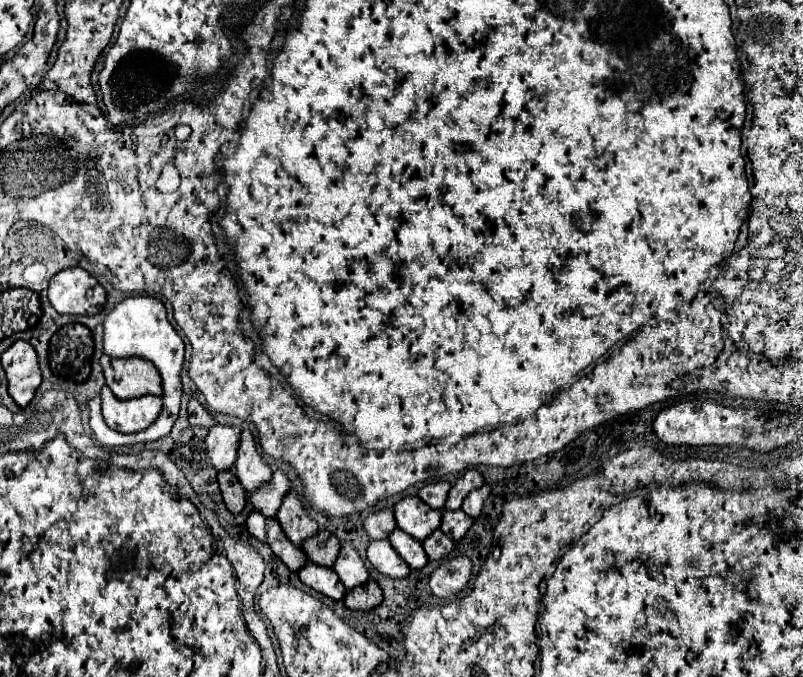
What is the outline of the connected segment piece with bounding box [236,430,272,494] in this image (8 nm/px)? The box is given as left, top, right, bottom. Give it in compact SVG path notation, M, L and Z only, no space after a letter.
M250 430L242 432L236 460L236 476L248 494L256 492L260 486L272 480L272 470L262 462L262 456L256 450L256 442Z

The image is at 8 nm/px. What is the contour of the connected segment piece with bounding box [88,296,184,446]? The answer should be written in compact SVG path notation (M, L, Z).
M130 296L122 300L106 318L104 318L104 352L108 356L126 358L126 356L140 356L150 360L160 376L162 376L162 410L160 416L142 432L136 434L122 434L106 426L102 412L100 412L100 398L92 398L88 402L90 408L90 428L94 432L94 438L102 446L126 446L126 444L138 444L148 440L158 440L166 434L170 434L174 420L178 418L180 410L180 396L182 396L182 384L180 384L180 370L184 364L184 342L178 336L178 332L172 328L172 324L166 318L164 304L154 296Z

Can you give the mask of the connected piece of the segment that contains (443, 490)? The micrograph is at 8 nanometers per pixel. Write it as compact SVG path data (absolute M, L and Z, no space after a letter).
M448 482L426 484L424 488L420 488L418 498L420 498L422 502L426 502L430 508L442 510L442 508L444 508L444 502L446 502L446 498L448 498L448 490L450 490L450 484L448 484Z

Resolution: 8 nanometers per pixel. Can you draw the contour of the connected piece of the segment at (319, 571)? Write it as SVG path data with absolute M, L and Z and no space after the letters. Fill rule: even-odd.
M308 562L300 572L298 572L302 584L310 586L312 590L332 598L332 600L342 600L346 594L344 584L340 584L340 578L336 576L336 572L332 568L324 568L318 564Z

